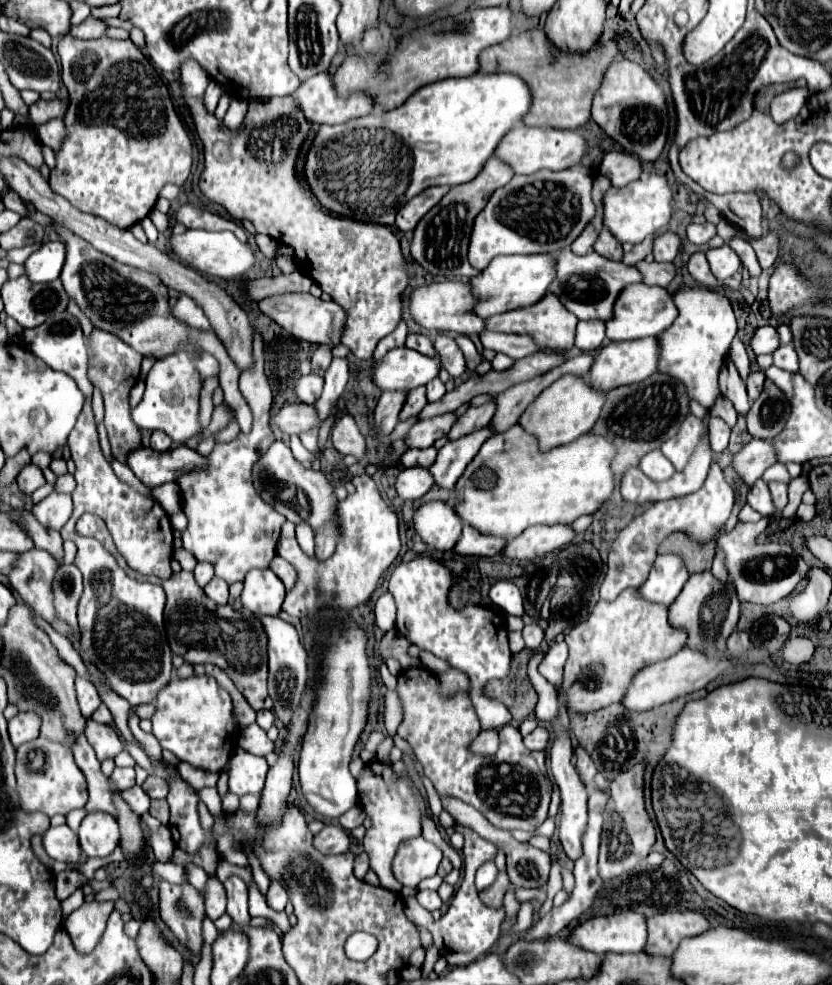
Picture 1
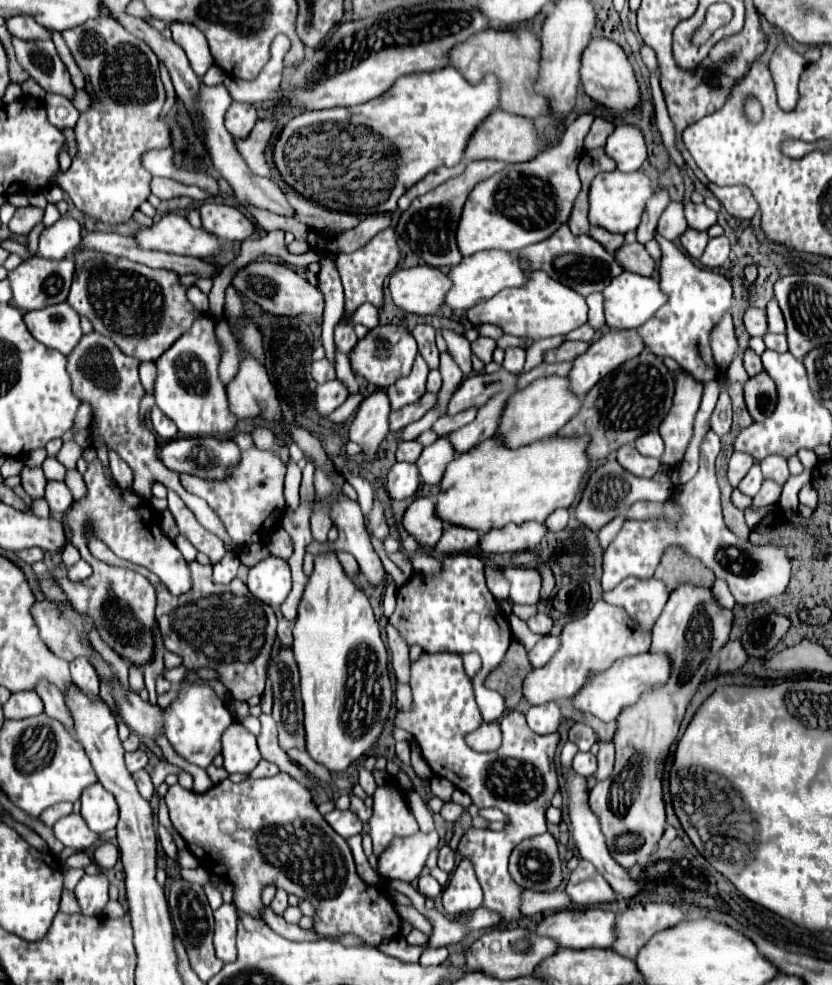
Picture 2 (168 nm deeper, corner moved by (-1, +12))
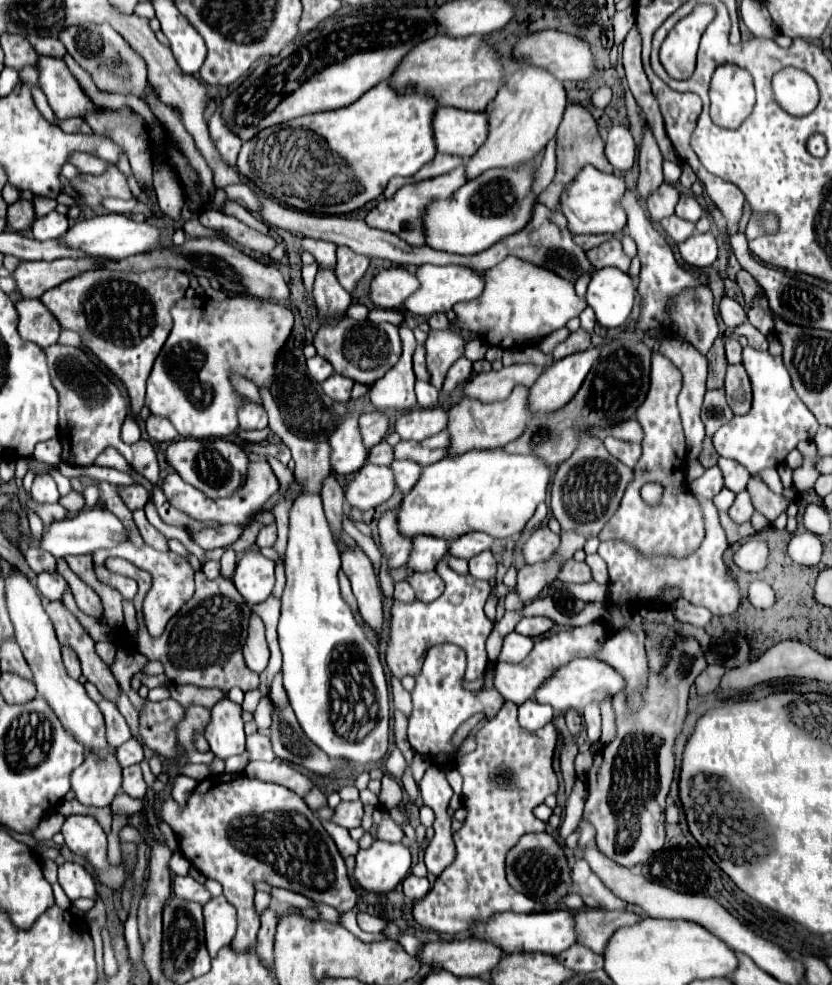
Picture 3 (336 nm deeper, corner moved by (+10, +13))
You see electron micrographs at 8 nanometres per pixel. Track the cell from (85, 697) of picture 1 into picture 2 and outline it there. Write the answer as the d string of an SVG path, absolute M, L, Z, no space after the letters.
M80 656L80 658L72 660L70 662L70 674L72 674L72 680L76 682L76 686L82 692L90 694L92 698L98 698L100 696L100 680L96 676L96 670L88 662L88 658Z

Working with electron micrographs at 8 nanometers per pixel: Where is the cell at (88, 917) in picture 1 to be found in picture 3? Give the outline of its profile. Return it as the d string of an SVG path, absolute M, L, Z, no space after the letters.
M63 863L59 865L59 885L63 887L69 899L79 897L95 897L95 879L79 865L79 863Z

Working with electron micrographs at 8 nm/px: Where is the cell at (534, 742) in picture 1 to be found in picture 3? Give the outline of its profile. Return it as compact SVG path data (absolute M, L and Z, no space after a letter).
M525 701L519 705L519 723L527 731L537 731L553 719L551 705L537 705L537 701Z

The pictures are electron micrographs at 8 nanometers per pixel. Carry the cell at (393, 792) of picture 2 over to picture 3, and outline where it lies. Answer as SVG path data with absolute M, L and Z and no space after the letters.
M383 811L383 813L385 813L385 817L383 817L383 821L379 823L379 827L377 827L377 839L391 841L391 843L399 843L399 841L403 839L401 827L389 817L387 811Z

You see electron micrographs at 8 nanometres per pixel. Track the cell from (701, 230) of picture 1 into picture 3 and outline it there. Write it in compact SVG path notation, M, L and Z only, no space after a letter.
M683 193L677 207L675 207L675 215L685 219L685 221L691 221L691 223L697 223L703 215L703 207L697 203L697 199L689 193Z

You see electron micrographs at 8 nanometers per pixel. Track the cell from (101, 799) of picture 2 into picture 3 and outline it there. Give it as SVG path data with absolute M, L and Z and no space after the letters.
M109 749L105 757L87 751L85 761L71 773L71 787L83 805L111 805L121 789L121 765L117 765L115 751Z

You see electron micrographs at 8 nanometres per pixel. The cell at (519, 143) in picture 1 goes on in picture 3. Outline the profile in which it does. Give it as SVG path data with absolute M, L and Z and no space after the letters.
M437 107L435 119L433 119L433 139L437 141L437 153L449 153L449 155L461 155L469 159L487 137L487 115L477 111L465 111L455 107Z

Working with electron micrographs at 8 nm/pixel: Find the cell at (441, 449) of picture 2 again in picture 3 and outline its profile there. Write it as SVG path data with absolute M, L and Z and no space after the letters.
M393 461L389 467L393 469L393 479L395 479L397 491L401 491L403 495L413 489L413 485L417 483L417 479L421 475L421 467L413 461Z

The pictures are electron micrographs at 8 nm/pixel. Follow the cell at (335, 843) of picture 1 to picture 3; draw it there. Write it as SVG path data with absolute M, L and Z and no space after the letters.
M341 801L333 815L333 821L347 829L361 827L361 819L363 819L363 803L361 801Z

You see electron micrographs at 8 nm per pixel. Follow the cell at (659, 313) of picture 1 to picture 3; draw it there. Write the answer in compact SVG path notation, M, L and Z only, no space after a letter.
M617 267L595 271L587 287L587 303L603 327L621 327L635 303L631 277Z

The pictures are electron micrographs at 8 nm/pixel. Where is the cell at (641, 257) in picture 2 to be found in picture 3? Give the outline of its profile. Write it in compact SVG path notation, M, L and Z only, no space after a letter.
M615 237L601 243L599 247L589 249L585 255L595 265L595 269L603 269L605 265L613 265L613 267L617 267L621 271L627 271L629 263L631 263L631 259L625 255L625 251L621 247L621 241L615 239Z

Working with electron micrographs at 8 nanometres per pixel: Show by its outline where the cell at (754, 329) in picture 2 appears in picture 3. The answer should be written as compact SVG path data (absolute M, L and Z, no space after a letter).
M727 295L719 303L719 315L721 315L721 319L725 321L725 325L729 329L735 329L737 325L741 325L745 321L745 317L747 317L745 309L735 299L731 299Z

